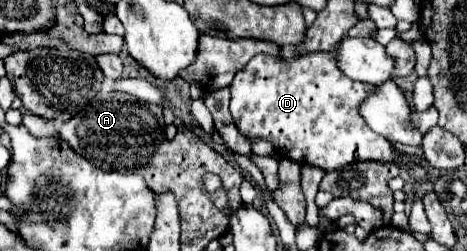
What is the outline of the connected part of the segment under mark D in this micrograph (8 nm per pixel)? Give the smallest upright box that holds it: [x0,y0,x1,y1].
[231,53,395,171]

